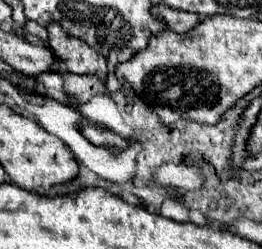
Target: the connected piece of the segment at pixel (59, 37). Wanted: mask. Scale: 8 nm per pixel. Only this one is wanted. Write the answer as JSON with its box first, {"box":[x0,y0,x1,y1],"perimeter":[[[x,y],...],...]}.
{"box":[46,22,108,80],"perimeter":[[[56,22],[48,24],[46,30],[48,30],[50,48],[64,62],[68,72],[74,72],[74,74],[96,74],[102,80],[106,78],[106,74],[108,74],[106,62],[92,46],[88,46],[86,42],[82,42],[78,38],[72,38]]]}

